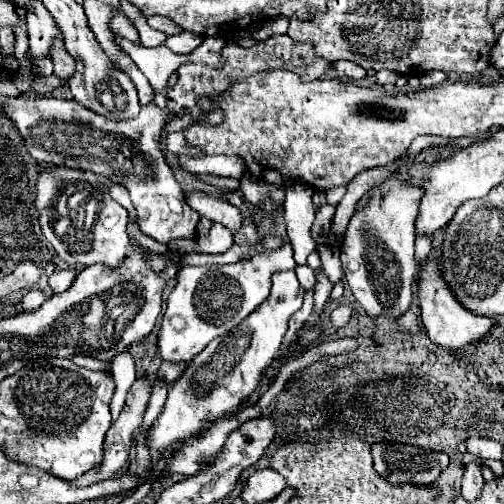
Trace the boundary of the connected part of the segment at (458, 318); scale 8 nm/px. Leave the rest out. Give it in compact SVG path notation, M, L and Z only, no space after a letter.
M427 262L421 266L419 270L419 282L417 282L417 298L419 298L419 308L421 308L421 320L423 326L427 330L427 336L449 350L459 350L471 344L481 342L487 332L491 332L489 326L489 318L485 316L475 316L471 312L467 312L463 306L459 306L459 302L455 300L455 296L451 296L451 290L447 288L447 284L443 284L443 278L439 276L439 270L433 262Z

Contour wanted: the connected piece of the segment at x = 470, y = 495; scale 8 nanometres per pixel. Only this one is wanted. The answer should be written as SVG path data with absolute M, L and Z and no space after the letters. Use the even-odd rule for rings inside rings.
M475 462L467 464L467 466L465 466L465 474L463 474L463 492L461 492L463 498L465 498L467 502L477 500L477 498L481 496L483 484L485 484L485 480L483 480L483 476L481 476L479 464L475 464Z

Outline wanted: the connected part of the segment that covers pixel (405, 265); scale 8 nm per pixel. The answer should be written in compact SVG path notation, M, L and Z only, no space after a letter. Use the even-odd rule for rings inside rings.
M407 164L399 166L397 174L381 186L375 186L373 202L365 210L351 216L343 244L343 272L355 300L365 308L367 316L403 316L413 306L413 284L417 274L415 262L415 216L419 210L419 188L399 184L407 176Z

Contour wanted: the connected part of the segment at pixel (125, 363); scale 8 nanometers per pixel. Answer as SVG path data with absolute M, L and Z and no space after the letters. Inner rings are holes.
M121 352L119 356L113 358L111 376L115 380L115 394L111 398L111 416L113 416L113 420L117 420L123 404L125 404L125 396L135 382L135 364L133 364L133 358L129 352Z

